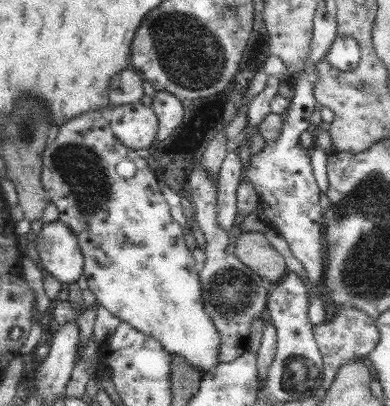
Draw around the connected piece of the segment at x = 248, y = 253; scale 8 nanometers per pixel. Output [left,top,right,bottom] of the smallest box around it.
[233,232,286,284]

